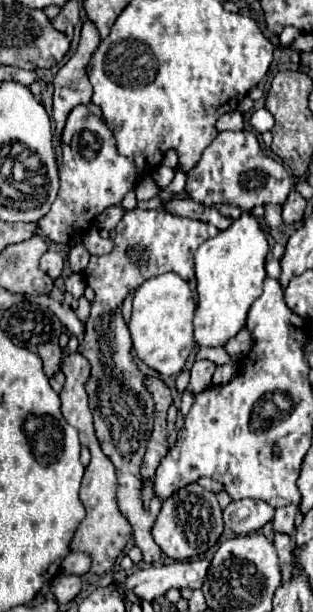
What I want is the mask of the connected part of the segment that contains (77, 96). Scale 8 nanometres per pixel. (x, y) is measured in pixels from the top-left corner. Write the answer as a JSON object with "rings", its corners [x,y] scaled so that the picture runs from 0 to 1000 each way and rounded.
{"rings":[[[275,33],[262,42],[262,59],[243,88],[185,114],[173,124],[173,199],[179,199],[179,222],[192,225],[198,209],[224,180],[249,170],[288,170],[294,141],[275,124],[275,108],[319,72],[319,56],[307,42]]]}

